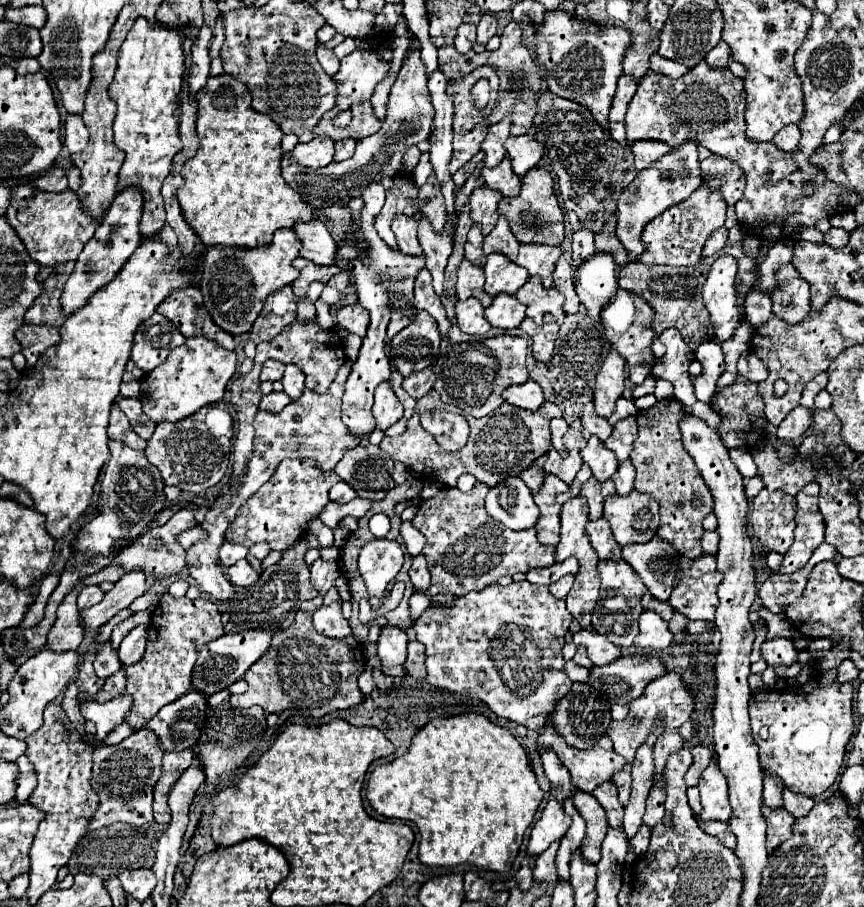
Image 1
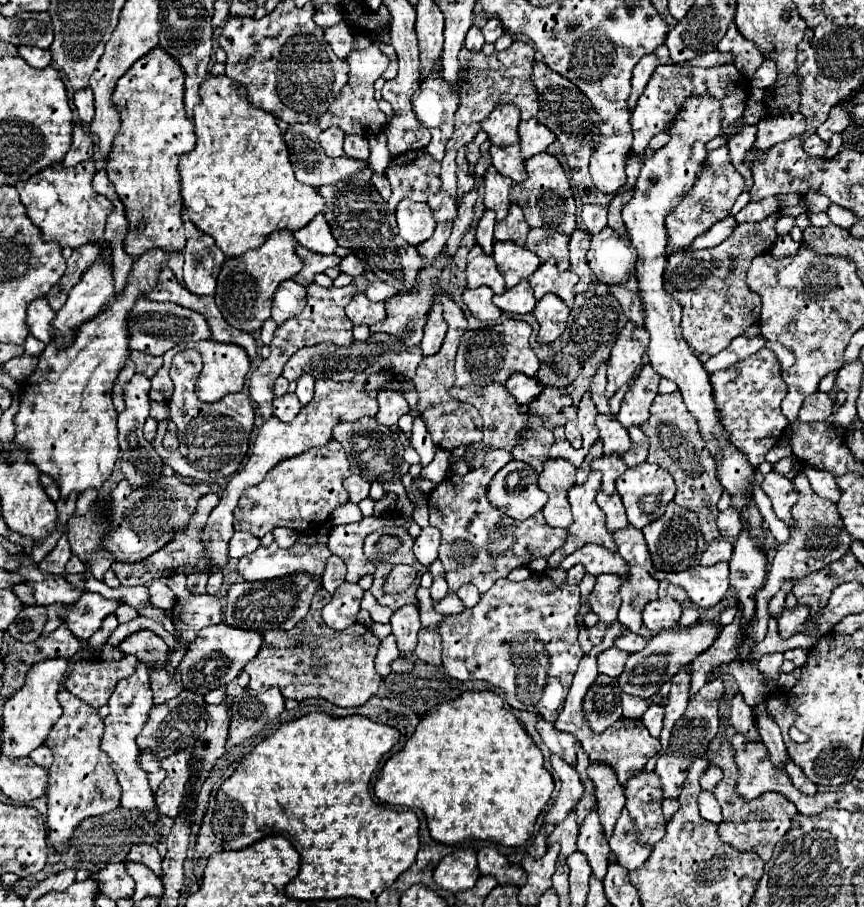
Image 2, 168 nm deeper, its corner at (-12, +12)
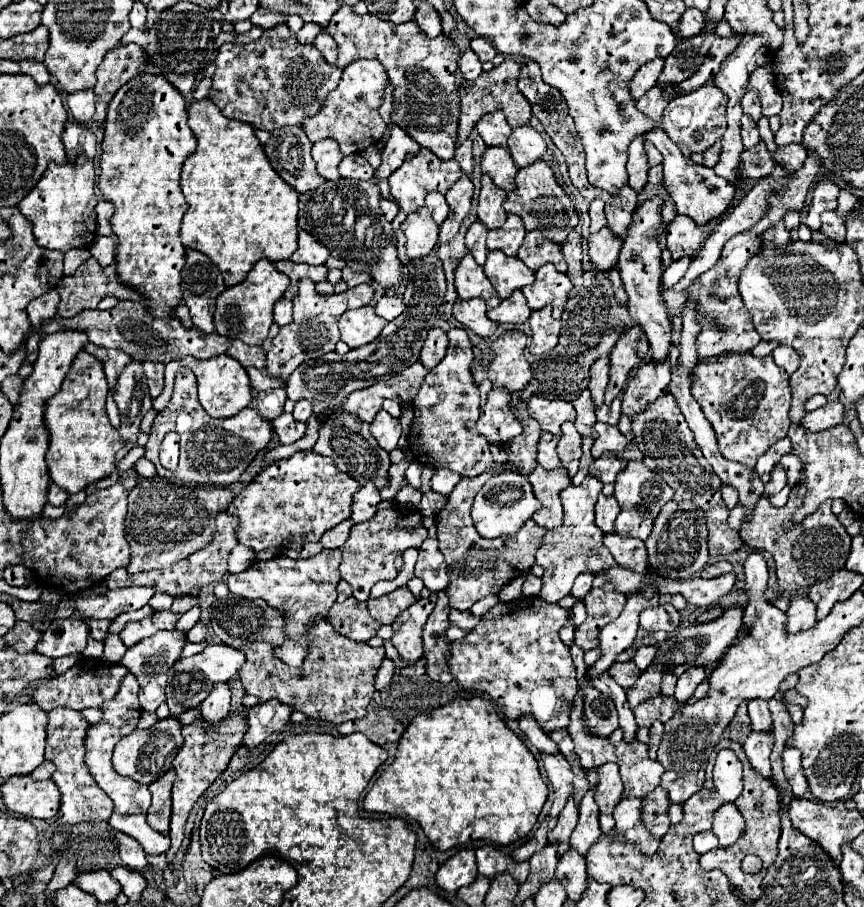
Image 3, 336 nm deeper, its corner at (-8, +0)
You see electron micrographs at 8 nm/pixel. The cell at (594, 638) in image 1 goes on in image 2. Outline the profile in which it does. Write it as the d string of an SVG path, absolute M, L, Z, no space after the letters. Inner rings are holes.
M628 632L628 634L620 636L620 638L616 638L616 644L614 644L614 646L620 648L620 650L626 650L626 652L630 652L630 654L634 654L634 652L644 650L646 644L648 644L646 638L638 636L638 634L634 634L634 632Z

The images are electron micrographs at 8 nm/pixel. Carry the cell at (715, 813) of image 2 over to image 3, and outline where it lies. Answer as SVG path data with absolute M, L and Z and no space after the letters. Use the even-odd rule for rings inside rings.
M710 830L700 832L700 834L694 836L694 850L698 854L704 854L704 852L708 852L712 848L718 848L718 838Z

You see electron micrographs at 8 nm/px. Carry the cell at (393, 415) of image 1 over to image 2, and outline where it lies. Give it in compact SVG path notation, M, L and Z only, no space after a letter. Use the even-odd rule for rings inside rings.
M380 390L378 404L380 404L380 410L376 414L376 422L380 422L382 426L394 426L400 420L400 416L410 412L408 402L404 400L404 396L400 392Z

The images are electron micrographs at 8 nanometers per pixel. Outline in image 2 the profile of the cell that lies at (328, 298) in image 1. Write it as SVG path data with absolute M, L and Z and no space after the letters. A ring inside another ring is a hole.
M374 282L374 284L370 284L370 286L366 286L364 288L364 294L370 298L370 300L380 300L380 302L384 302L384 300L388 300L388 296L396 296L396 290L392 288L392 286L388 286L388 284L384 284L384 282Z

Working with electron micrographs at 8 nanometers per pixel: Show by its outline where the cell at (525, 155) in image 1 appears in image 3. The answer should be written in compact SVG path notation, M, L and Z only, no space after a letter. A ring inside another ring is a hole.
M520 126L512 130L508 138L508 148L518 168L526 168L546 154L544 138L530 126Z

